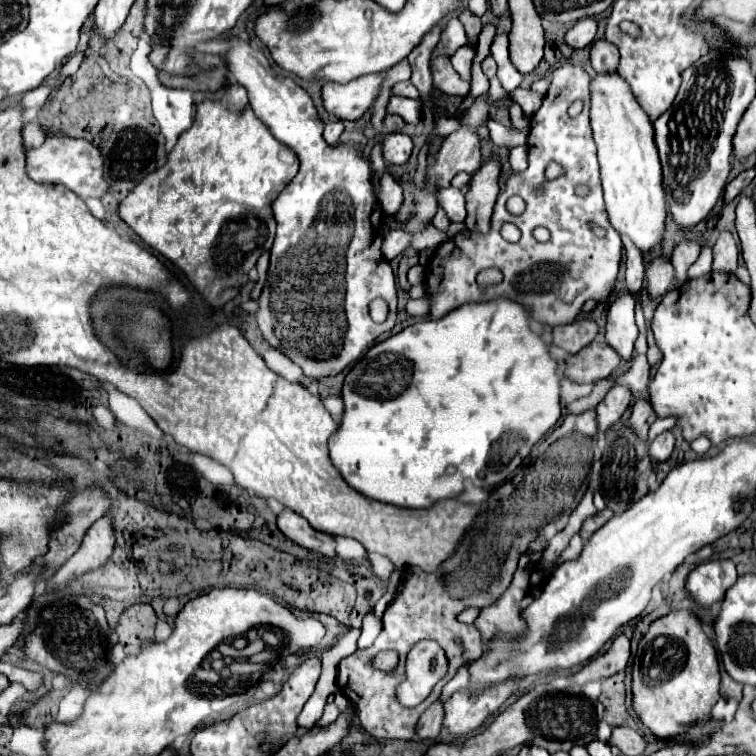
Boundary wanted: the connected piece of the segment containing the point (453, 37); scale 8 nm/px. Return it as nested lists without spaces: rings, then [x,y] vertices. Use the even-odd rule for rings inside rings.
[[[450,18],[444,32],[442,32],[442,38],[438,42],[438,46],[434,48],[432,52],[432,58],[438,58],[438,56],[452,56],[460,46],[464,46],[468,42],[466,38],[466,30],[464,30],[464,24],[458,20],[458,18]]]

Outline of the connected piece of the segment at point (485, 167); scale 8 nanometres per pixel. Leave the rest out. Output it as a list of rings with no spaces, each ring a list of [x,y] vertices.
[[[492,156],[482,162],[482,168],[470,180],[470,190],[466,194],[466,226],[472,232],[486,234],[490,230],[490,216],[498,196],[498,174],[498,158]]]

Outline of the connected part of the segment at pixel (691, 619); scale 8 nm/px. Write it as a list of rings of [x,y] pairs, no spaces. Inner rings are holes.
[[[674,610],[650,624],[648,634],[640,640],[632,668],[632,706],[644,726],[656,736],[656,740],[678,740],[688,730],[704,720],[710,720],[710,712],[720,698],[720,666],[712,640],[704,634],[700,620],[690,610]]]

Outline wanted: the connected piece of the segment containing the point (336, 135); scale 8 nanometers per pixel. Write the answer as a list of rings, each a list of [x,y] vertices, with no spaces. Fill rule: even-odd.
[[[328,122],[326,128],[324,128],[324,140],[334,146],[334,144],[338,144],[342,132],[344,132],[344,124],[342,122]]]

